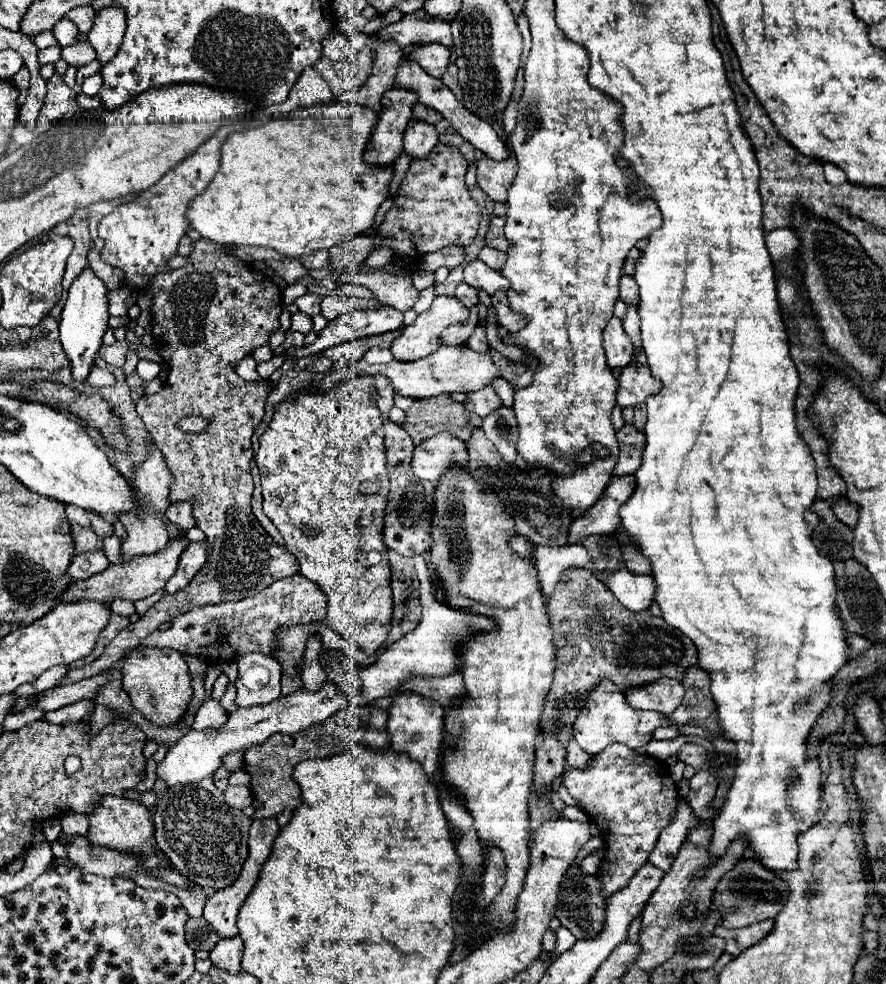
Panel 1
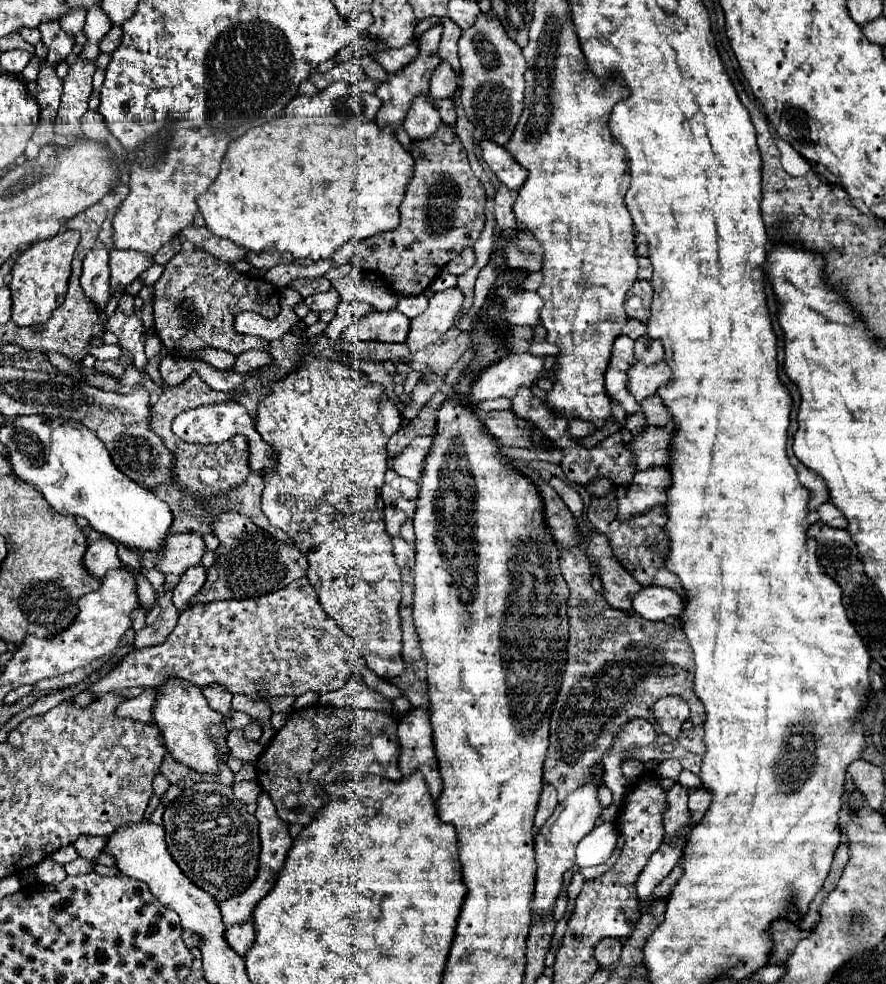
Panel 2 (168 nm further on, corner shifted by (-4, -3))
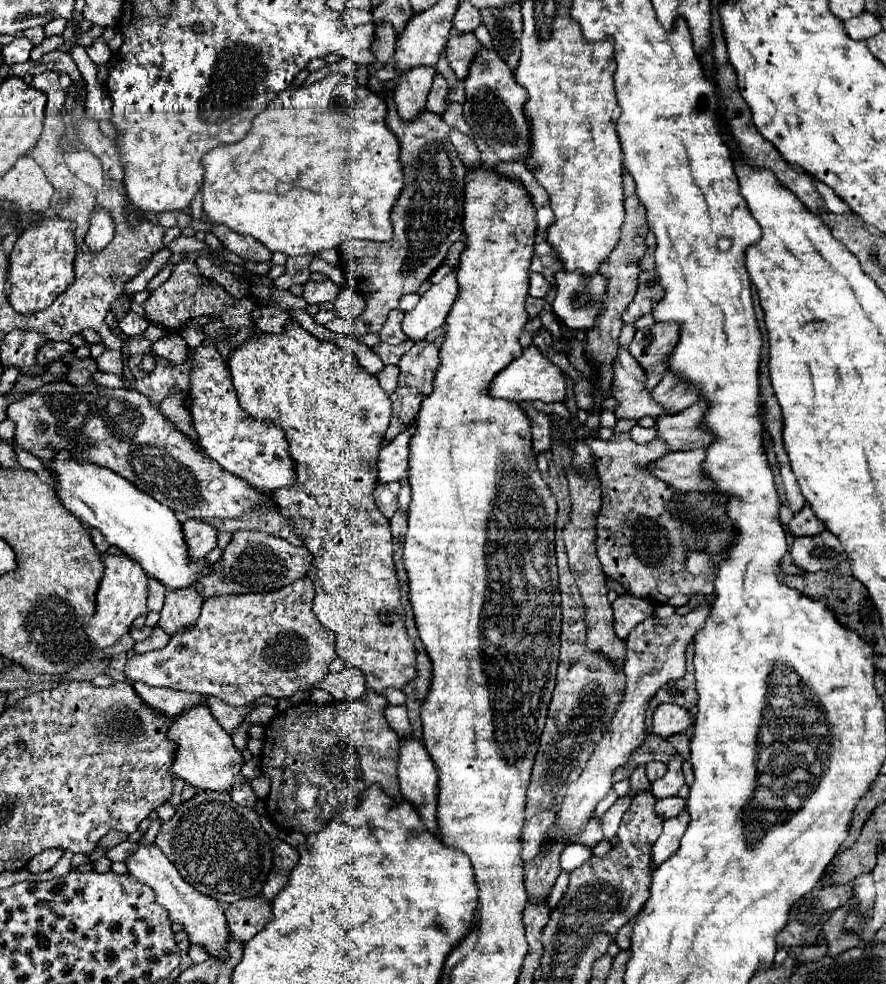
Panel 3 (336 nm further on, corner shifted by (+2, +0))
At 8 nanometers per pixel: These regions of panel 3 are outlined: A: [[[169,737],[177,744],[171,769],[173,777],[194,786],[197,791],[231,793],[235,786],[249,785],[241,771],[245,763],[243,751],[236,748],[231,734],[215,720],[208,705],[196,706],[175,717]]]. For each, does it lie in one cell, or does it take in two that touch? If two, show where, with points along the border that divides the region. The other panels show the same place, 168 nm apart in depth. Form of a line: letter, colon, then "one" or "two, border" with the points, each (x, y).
A: one

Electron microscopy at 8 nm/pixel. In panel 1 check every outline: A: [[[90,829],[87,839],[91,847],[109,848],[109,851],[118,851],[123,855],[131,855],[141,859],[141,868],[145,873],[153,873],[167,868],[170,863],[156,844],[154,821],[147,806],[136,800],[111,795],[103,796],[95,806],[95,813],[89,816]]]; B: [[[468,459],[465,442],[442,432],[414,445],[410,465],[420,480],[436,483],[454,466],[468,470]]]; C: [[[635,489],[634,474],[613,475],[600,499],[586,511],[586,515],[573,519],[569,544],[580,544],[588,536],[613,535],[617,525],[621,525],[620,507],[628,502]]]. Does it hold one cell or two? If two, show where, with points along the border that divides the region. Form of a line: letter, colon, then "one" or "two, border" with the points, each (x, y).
A: one
B: one
C: one

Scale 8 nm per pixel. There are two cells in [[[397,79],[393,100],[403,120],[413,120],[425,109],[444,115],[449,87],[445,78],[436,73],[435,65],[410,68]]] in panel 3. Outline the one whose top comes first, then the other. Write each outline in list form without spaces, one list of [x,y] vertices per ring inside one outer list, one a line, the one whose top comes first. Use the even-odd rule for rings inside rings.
[[[420,65],[398,76],[393,100],[403,120],[413,120],[425,110],[426,99],[436,75],[435,65]]]
[[[437,73],[434,75],[433,84],[426,99],[425,109],[442,117],[446,111],[447,94],[449,94],[448,83],[443,76]]]

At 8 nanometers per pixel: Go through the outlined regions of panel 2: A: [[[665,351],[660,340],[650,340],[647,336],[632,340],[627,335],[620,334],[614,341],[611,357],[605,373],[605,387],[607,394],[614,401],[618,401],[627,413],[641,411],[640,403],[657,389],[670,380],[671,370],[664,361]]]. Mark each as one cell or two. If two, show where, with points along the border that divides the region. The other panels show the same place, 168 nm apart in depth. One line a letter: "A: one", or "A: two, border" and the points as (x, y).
A: two, border (635, 340), (632, 348), (635, 361), (626, 371), (626, 389), (639, 404)

